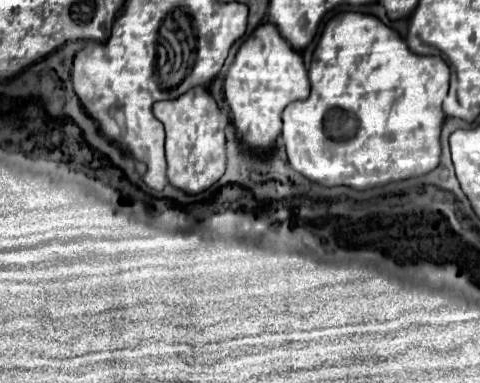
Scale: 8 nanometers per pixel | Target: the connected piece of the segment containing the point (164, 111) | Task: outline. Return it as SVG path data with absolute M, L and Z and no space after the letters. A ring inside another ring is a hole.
M197 86L175 100L153 106L153 114L165 126L165 158L169 184L185 194L199 194L211 188L225 172L225 126L227 118L217 108L213 96Z

